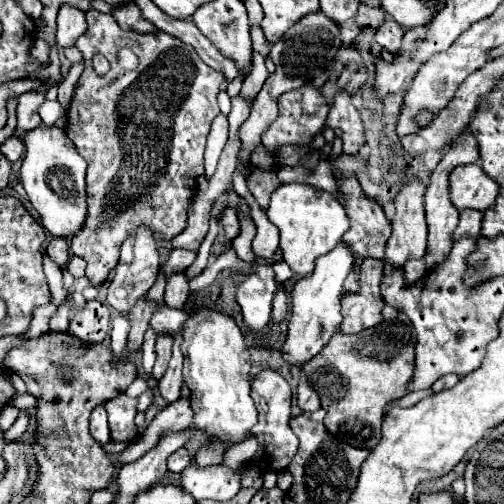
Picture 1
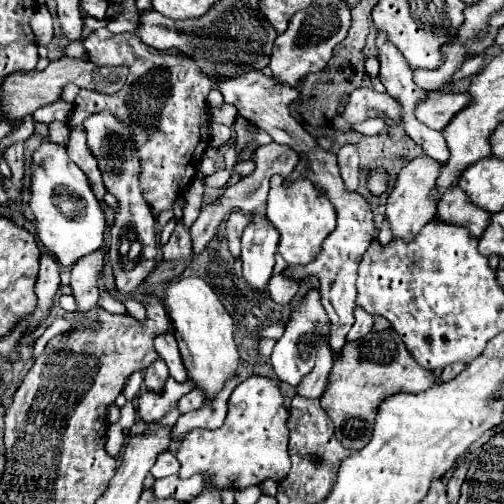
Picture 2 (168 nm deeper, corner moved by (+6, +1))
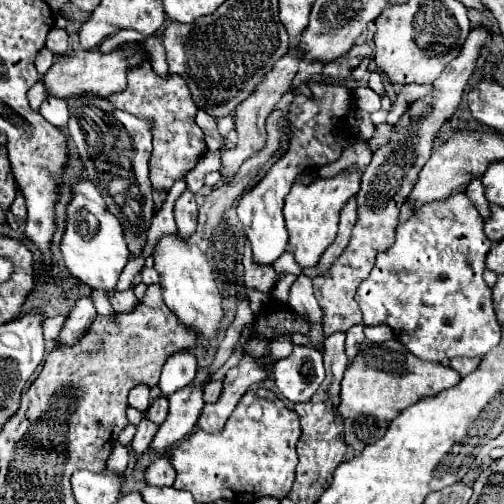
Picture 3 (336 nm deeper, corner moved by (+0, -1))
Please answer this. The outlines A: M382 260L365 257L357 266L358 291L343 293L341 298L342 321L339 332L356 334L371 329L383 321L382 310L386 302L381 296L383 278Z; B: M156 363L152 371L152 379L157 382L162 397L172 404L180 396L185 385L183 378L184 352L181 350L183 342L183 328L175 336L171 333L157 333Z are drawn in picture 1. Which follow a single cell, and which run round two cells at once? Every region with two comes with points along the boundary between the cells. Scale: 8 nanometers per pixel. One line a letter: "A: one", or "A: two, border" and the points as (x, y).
A: one
B: two, border (174, 336), (167, 368), (156, 381)

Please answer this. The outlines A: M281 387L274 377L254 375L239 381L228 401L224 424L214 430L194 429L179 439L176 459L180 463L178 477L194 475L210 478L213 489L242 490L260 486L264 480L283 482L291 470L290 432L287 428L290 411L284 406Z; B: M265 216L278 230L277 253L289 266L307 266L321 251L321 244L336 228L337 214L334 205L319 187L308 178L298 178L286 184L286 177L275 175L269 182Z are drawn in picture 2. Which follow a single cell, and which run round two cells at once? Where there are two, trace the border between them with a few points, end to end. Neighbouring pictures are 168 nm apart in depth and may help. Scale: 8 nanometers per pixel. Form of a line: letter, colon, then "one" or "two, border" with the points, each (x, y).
A: one
B: one

